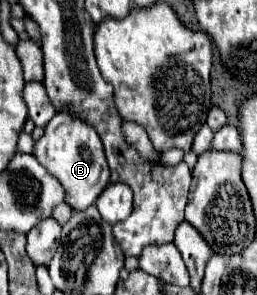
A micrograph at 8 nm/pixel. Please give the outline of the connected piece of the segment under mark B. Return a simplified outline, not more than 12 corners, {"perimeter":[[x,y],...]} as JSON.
{"perimeter":[[59,111],[33,155],[75,211],[109,183],[101,137]]}

